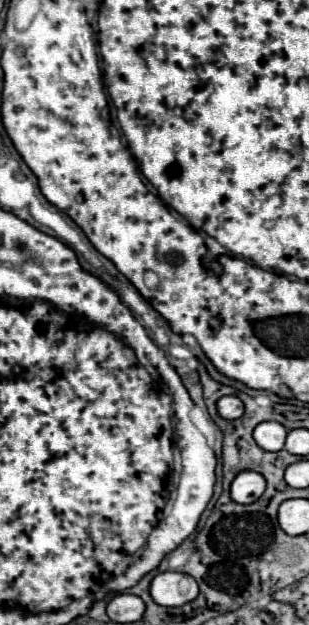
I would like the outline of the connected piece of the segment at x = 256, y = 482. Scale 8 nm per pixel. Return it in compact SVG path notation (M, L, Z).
M245 470L243 474L237 474L237 478L231 484L231 498L237 504L251 504L255 502L265 490L263 476L253 470Z

